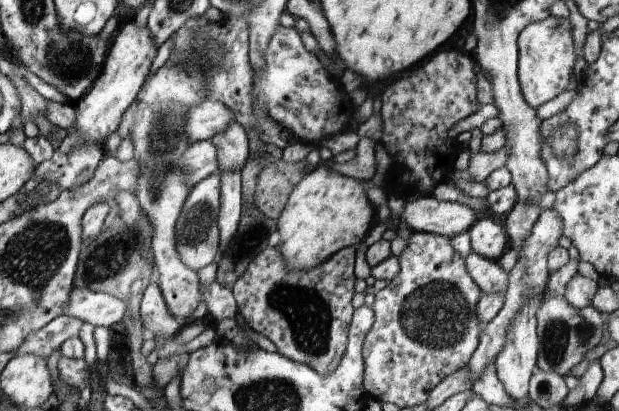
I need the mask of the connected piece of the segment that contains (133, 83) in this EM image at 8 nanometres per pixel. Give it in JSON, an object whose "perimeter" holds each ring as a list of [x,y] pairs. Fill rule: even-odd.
{"perimeter":[[[135,19],[125,24],[121,24],[108,48],[102,70],[94,84],[89,88],[88,92],[79,98],[75,104],[76,120],[75,133],[83,136],[81,145],[85,145],[88,141],[105,144],[108,136],[112,134],[120,126],[124,111],[137,99],[138,91],[143,87],[145,80],[151,72],[153,60],[157,55],[157,44],[152,36],[151,30],[146,26],[140,26]]]}

